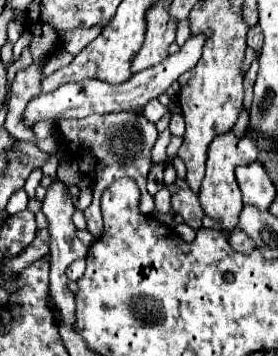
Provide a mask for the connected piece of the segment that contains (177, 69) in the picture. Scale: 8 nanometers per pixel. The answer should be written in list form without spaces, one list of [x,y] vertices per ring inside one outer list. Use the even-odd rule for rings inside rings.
[[[206,33],[190,35],[188,41],[180,47],[180,51],[176,55],[168,55],[162,63],[158,63],[158,65],[154,65],[146,71],[134,73],[132,79],[122,83],[122,85],[108,85],[108,83],[102,83],[98,79],[84,79],[84,81],[78,81],[78,83],[60,85],[52,93],[40,93],[38,97],[34,97],[28,103],[26,113],[24,113],[24,123],[32,127],[34,123],[38,123],[42,119],[52,119],[52,121],[56,121],[56,119],[82,119],[82,117],[92,115],[92,113],[140,111],[150,99],[164,93],[182,73],[190,71],[198,63],[204,43],[206,43]]]

